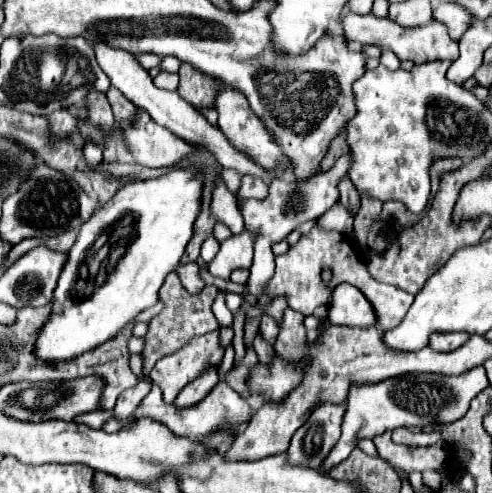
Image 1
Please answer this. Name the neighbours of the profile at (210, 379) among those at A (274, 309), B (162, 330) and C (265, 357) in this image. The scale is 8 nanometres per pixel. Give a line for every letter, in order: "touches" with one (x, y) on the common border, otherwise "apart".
A: apart
B: apart
C: apart

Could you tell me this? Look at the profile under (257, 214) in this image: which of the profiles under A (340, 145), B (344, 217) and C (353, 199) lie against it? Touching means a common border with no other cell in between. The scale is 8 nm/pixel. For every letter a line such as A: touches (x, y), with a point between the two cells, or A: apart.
A: touches (334, 162)
B: touches (327, 209)
C: touches (338, 188)

